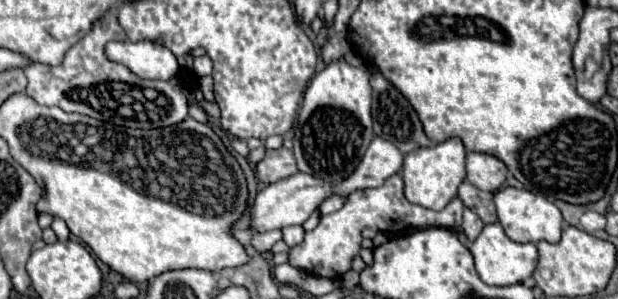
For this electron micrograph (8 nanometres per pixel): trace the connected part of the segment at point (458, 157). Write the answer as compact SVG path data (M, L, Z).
M450 138L446 142L440 142L432 148L418 148L404 158L404 184L406 184L406 198L412 204L432 208L432 210L442 210L454 196L462 180L466 178L466 148L460 138Z

